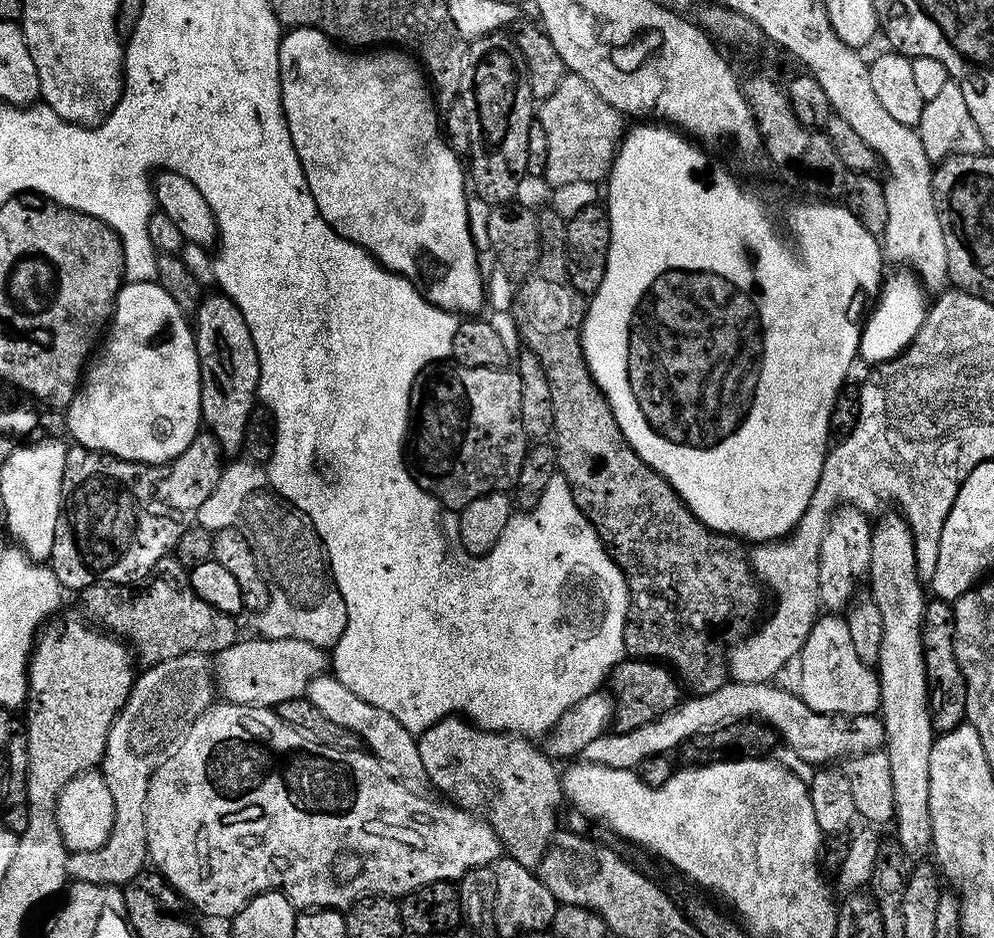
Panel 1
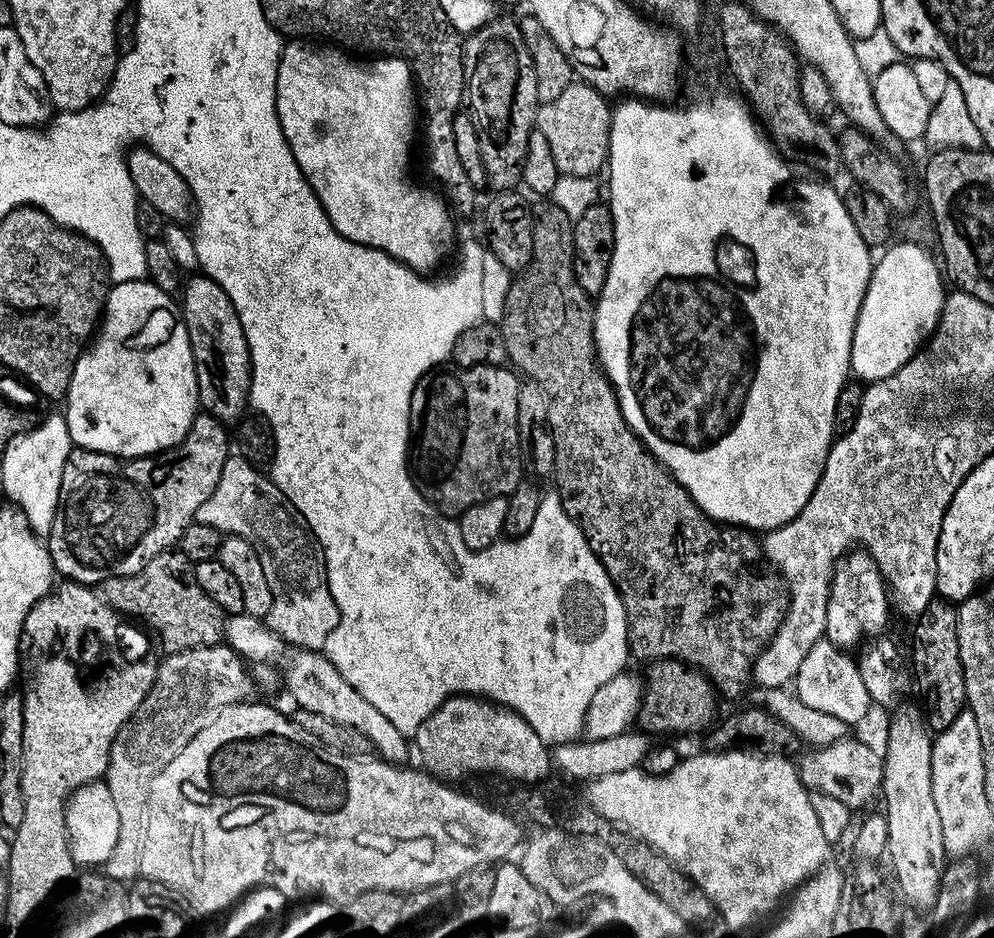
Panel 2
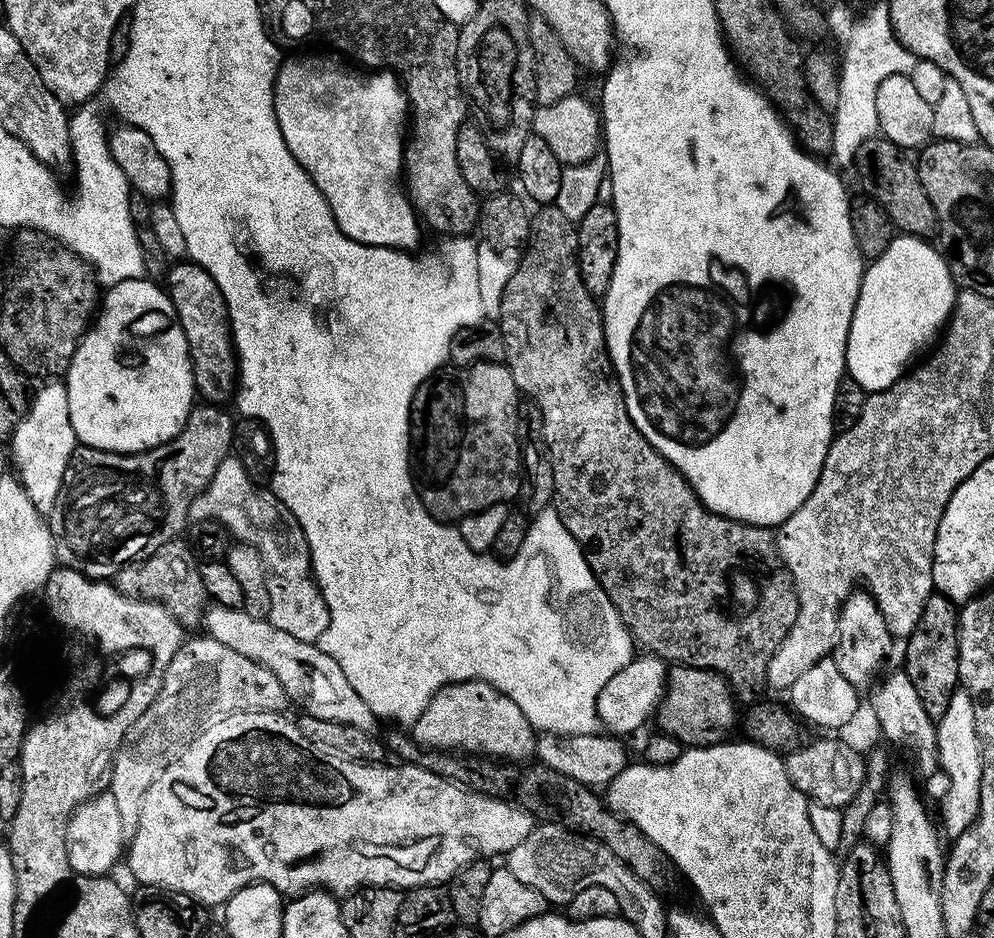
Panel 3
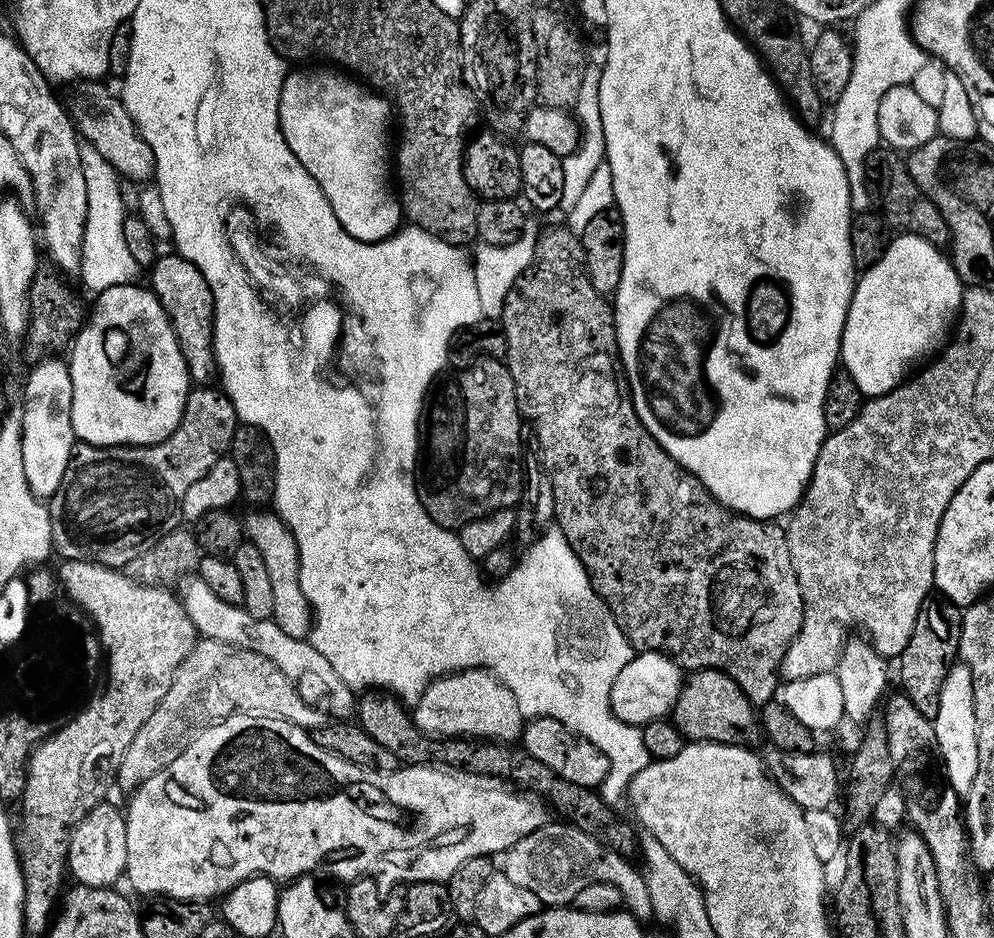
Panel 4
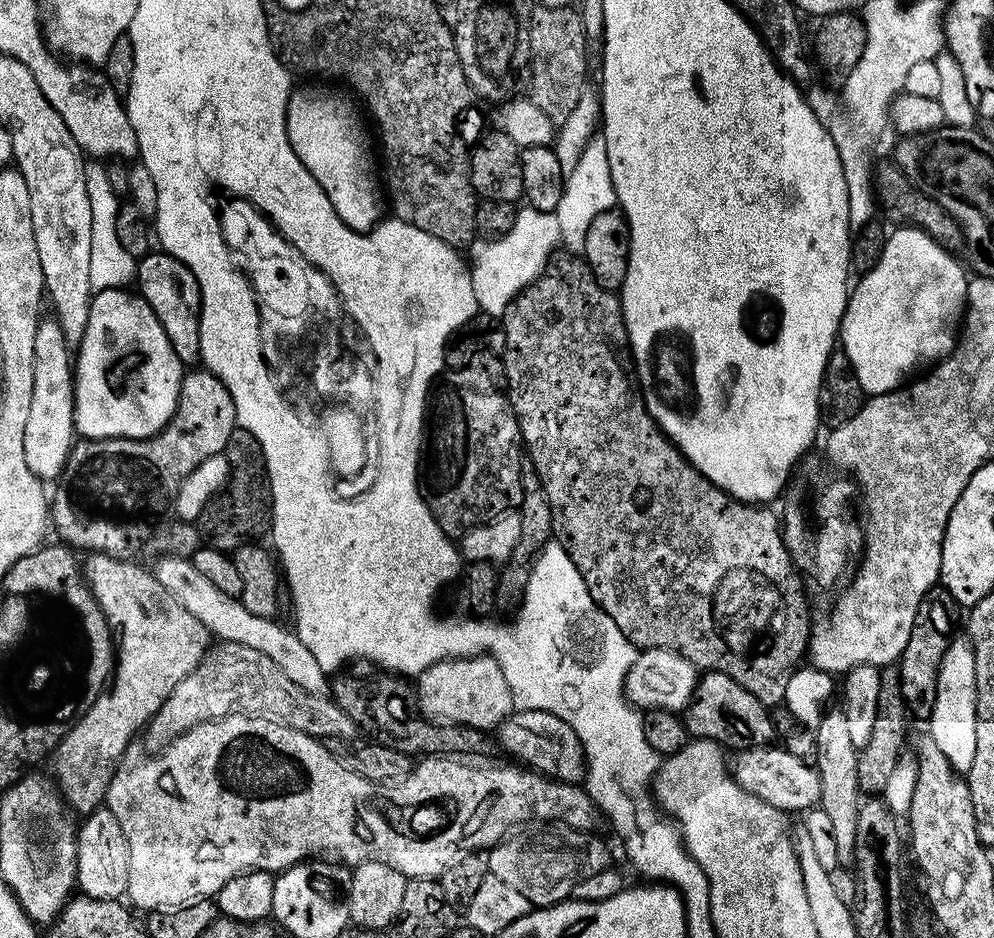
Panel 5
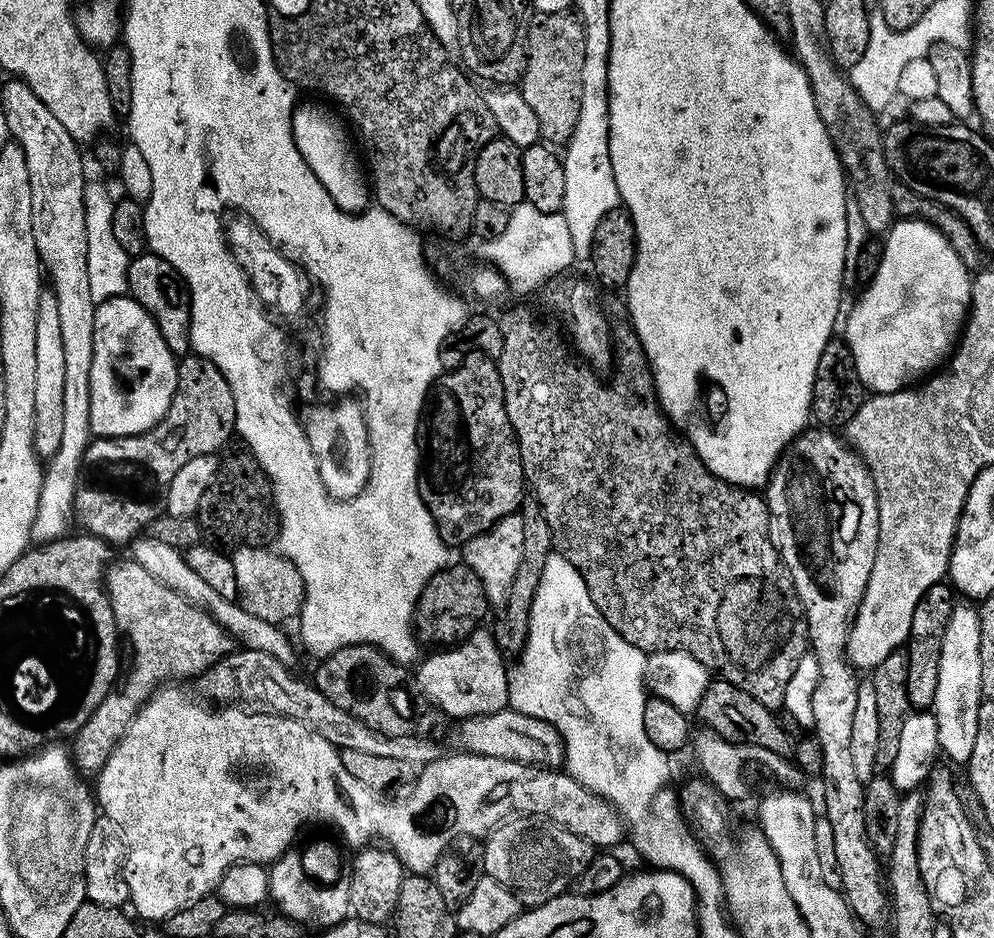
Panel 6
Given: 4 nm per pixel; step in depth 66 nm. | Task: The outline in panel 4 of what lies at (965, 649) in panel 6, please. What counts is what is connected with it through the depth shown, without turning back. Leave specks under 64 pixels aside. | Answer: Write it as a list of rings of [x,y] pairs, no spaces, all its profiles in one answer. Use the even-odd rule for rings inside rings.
[[[963,662],[952,665],[942,684],[942,694],[938,698],[936,725],[936,747],[940,750],[943,775],[948,775],[947,783],[961,798],[968,795],[971,782],[978,771],[978,738],[974,718],[974,690],[972,675]]]

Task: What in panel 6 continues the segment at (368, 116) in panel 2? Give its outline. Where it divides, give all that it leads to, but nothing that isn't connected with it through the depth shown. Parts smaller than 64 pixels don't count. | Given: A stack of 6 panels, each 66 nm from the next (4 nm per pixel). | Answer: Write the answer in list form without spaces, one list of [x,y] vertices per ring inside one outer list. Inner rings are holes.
[[[297,103],[292,110],[292,137],[298,154],[302,154],[314,178],[318,178],[322,186],[326,186],[326,194],[334,198],[334,202],[342,211],[358,213],[369,207],[370,184],[362,171],[361,161],[359,164],[352,153],[352,144],[348,141],[349,129],[341,124],[320,104]]]

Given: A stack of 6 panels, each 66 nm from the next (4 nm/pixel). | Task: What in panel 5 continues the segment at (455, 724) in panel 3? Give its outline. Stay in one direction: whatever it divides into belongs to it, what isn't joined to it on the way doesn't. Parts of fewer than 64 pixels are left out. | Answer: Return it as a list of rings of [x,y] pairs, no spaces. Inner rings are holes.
[[[487,654],[440,660],[430,665],[415,677],[414,704],[419,715],[431,724],[461,724],[481,730],[499,729],[501,722],[514,711],[510,686],[506,686],[502,666]]]

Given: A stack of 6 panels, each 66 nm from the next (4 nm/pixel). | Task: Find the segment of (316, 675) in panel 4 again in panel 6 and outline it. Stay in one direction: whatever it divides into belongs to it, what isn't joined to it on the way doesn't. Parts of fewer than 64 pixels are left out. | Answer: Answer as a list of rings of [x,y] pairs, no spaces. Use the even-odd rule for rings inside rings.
[[[147,534],[133,539],[130,544],[131,548],[131,559],[138,561],[142,570],[154,574],[154,578],[158,578],[158,582],[162,582],[164,586],[170,586],[172,590],[182,594],[192,604],[205,608],[243,647],[262,650],[262,654],[270,654],[274,658],[278,658],[278,662],[289,666],[295,665],[296,652],[292,649],[287,634],[284,633],[285,629],[270,622],[262,622],[262,618],[254,618],[254,614],[246,614],[244,607],[236,600],[222,598],[222,594],[217,594],[202,578],[198,578],[198,574],[194,574],[194,570],[190,570],[181,549],[156,540]]]

